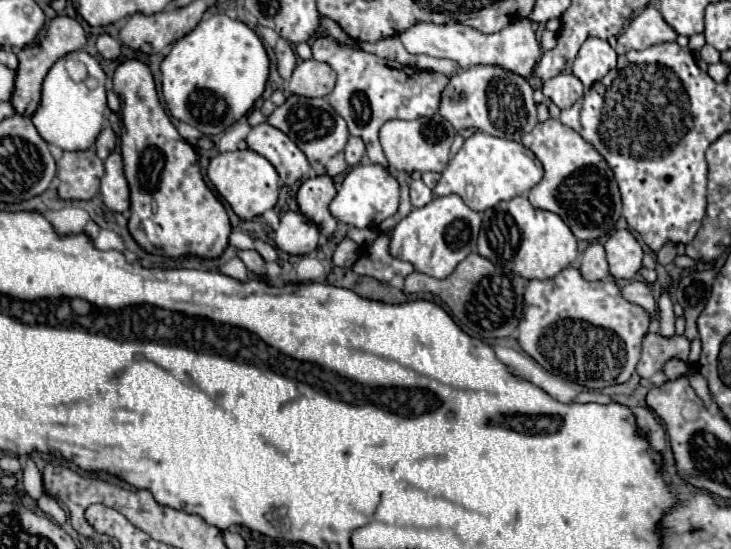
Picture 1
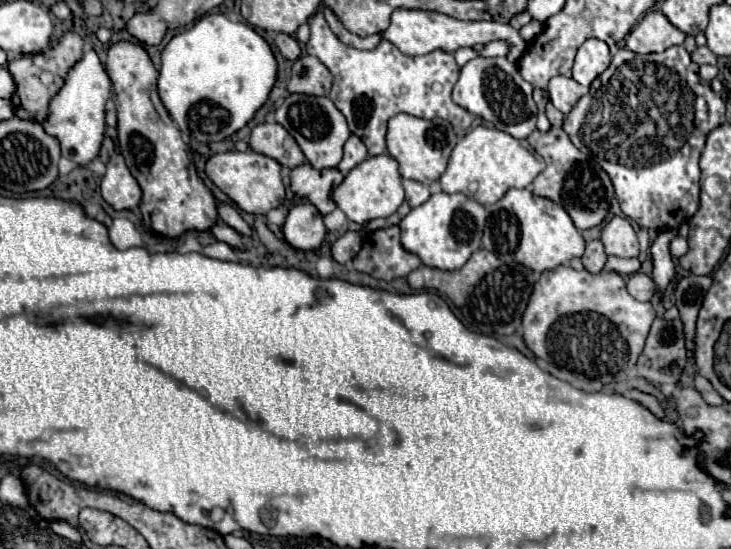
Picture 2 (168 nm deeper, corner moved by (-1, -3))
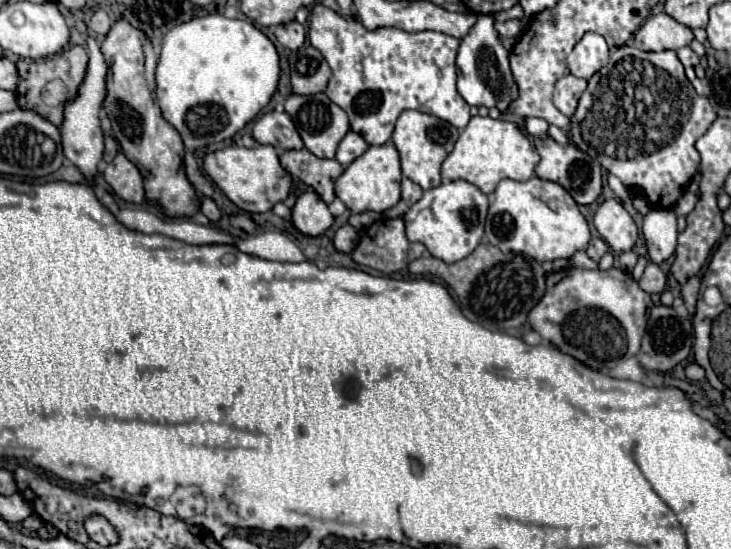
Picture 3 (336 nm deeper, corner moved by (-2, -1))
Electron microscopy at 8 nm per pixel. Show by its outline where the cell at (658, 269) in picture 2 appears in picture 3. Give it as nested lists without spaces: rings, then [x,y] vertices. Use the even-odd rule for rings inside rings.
[[[650,210],[644,216],[642,234],[646,238],[648,256],[654,264],[666,262],[676,250],[676,214],[674,210]]]

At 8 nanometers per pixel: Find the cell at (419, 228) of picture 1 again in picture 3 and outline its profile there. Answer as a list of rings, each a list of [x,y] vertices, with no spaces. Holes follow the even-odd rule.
[[[462,180],[440,184],[432,190],[426,190],[424,196],[404,214],[406,236],[410,242],[424,244],[434,258],[452,264],[472,254],[480,244],[484,236],[486,212],[488,196],[482,194],[474,184]]]

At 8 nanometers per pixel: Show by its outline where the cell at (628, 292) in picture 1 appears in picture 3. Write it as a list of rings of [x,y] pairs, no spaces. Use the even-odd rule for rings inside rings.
[[[648,262],[638,284],[648,294],[662,294],[666,288],[666,274],[662,272],[660,266],[656,266],[654,262]]]

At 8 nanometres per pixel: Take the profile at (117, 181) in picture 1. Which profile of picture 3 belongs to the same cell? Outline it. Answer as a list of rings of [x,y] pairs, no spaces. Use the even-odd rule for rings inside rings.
[[[120,152],[104,170],[104,180],[110,184],[116,196],[120,196],[126,202],[142,204],[144,202],[144,188],[142,188],[142,176],[138,168]]]

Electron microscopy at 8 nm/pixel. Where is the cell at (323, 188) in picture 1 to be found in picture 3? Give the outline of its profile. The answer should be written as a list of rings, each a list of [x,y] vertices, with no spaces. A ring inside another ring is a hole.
[[[306,148],[302,150],[286,150],[280,154],[280,162],[298,180],[308,184],[326,204],[330,204],[334,196],[334,180],[344,172],[344,166],[336,160],[314,158]]]

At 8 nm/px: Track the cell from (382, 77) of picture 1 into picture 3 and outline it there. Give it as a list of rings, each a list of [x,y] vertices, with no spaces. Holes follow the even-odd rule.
[[[314,4],[310,14],[310,30],[308,30],[310,44],[322,52],[326,62],[332,68],[332,84],[326,88],[326,96],[338,104],[350,118],[350,128],[370,144],[382,146],[390,140],[396,118],[402,110],[418,110],[424,114],[434,114],[456,128],[466,128],[470,122],[470,106],[456,90],[456,54],[460,40],[440,34],[440,32],[404,32],[398,28],[382,28],[368,32],[358,20],[346,20],[334,10]]]

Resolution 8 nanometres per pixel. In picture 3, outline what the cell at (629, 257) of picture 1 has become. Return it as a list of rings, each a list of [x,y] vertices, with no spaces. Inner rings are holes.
[[[606,200],[598,208],[594,226],[606,244],[618,254],[632,250],[638,240],[638,228],[620,200]]]

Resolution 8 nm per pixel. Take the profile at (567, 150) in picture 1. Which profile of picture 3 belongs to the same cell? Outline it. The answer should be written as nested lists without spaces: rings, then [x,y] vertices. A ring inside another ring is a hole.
[[[534,138],[534,144],[542,158],[540,164],[536,166],[538,178],[556,182],[562,188],[566,188],[578,206],[590,206],[598,200],[598,196],[602,194],[602,166],[596,160],[592,160],[588,154],[578,150],[574,144],[560,146],[552,138]]]

